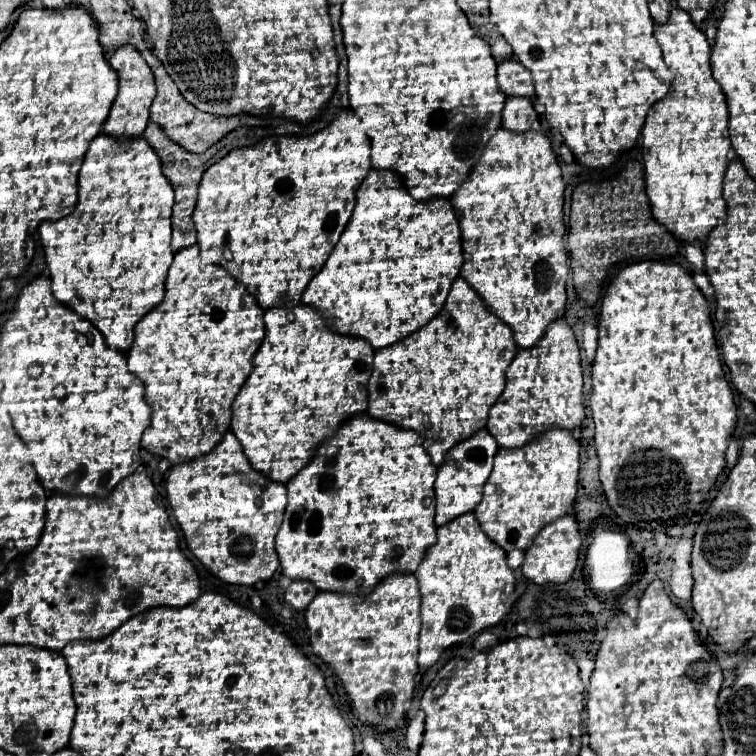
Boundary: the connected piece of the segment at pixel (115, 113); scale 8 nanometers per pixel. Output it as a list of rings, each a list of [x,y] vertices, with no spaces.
[[[119,46],[111,58],[109,58],[111,66],[117,70],[119,76],[119,94],[111,106],[111,112],[103,124],[103,132],[107,134],[115,134],[115,136],[123,136],[123,138],[135,138],[141,136],[147,120],[149,120],[149,106],[155,98],[155,78],[151,68],[147,66],[147,62],[143,60],[143,56],[139,54],[139,50],[135,46]]]

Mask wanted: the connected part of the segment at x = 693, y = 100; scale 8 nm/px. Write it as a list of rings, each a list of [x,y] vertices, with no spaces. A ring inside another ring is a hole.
[[[671,4],[667,22],[655,24],[655,38],[675,78],[669,96],[655,102],[649,110],[641,132],[647,196],[653,206],[653,218],[667,226],[675,238],[705,242],[711,228],[727,214],[721,190],[727,164],[735,156],[727,130],[725,94],[711,76],[707,36],[685,10]]]

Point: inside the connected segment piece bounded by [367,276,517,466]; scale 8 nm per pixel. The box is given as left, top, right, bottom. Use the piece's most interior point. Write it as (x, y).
(440, 381)

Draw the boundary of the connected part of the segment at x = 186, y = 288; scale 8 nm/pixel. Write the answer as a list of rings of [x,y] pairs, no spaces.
[[[193,244],[175,252],[165,282],[165,298],[135,326],[135,338],[127,350],[129,372],[145,384],[145,398],[151,406],[151,424],[143,432],[141,446],[153,454],[179,464],[211,450],[229,430],[231,404],[251,372],[251,360],[263,342],[263,308],[223,266],[201,264],[199,246]]]

